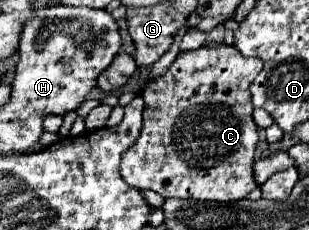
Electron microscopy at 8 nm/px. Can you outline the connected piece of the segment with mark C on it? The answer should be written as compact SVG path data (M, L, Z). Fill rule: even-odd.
M226 43L222 45L204 45L200 49L194 51L182 51L174 63L168 67L168 71L156 79L150 79L146 83L146 89L142 89L142 99L144 99L144 127L142 133L136 141L136 145L132 145L132 149L128 149L128 153L124 153L122 163L120 163L120 173L122 179L140 191L156 191L158 195L162 195L164 199L168 197L178 197L178 199L194 199L194 201L240 201L244 199L250 191L256 189L256 181L254 181L254 173L252 173L252 163L254 163L254 151L256 151L256 143L258 143L258 127L252 119L252 111L254 105L250 101L250 91L248 87L252 85L252 81L258 77L258 73L262 71L262 61L260 59L246 59L240 55L240 51L236 47L230 47Z

